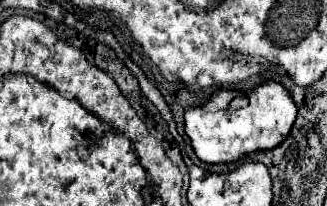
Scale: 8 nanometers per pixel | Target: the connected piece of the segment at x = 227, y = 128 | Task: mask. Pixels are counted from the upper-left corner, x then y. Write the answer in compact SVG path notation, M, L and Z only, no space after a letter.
M265 80L249 92L249 104L245 108L231 108L231 100L239 94L239 90L219 90L213 92L201 106L187 108L185 134L191 138L191 146L199 160L207 164L235 162L243 154L275 148L287 138L297 118L297 106L283 84Z

